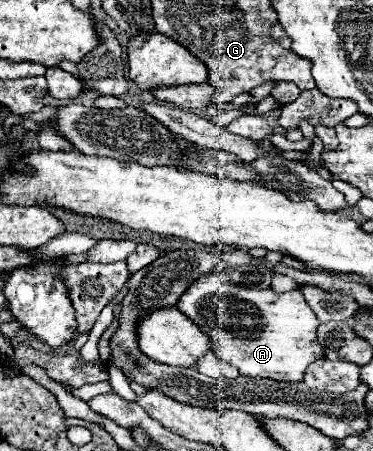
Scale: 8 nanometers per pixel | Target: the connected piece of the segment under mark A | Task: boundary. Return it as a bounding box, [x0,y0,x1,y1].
[176,271,322,383]

